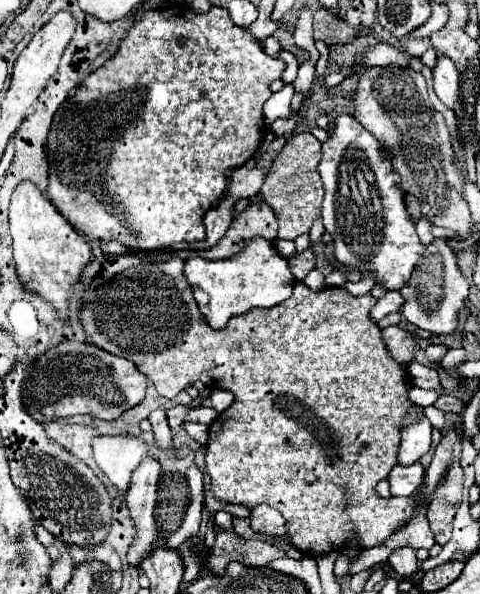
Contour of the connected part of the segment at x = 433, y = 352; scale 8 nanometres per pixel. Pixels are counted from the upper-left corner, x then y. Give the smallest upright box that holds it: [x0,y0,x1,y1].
[426,344,448,364]

